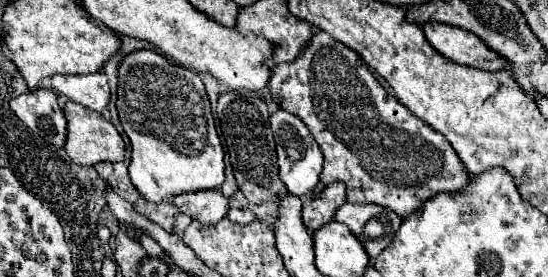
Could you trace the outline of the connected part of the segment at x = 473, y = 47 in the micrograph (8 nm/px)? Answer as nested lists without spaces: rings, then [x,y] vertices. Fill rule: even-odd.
[[[429,21],[423,25],[423,33],[427,41],[439,51],[443,57],[461,63],[461,65],[471,65],[477,69],[485,71],[499,71],[499,69],[509,69],[509,63],[493,53],[477,35],[467,33],[463,29],[457,29],[453,25],[445,23],[435,23]]]

